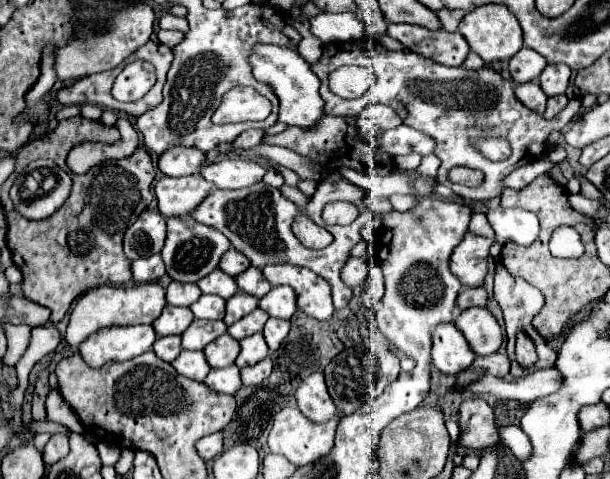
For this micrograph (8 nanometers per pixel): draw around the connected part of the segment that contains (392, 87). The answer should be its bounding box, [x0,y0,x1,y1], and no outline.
[312,43,580,201]

